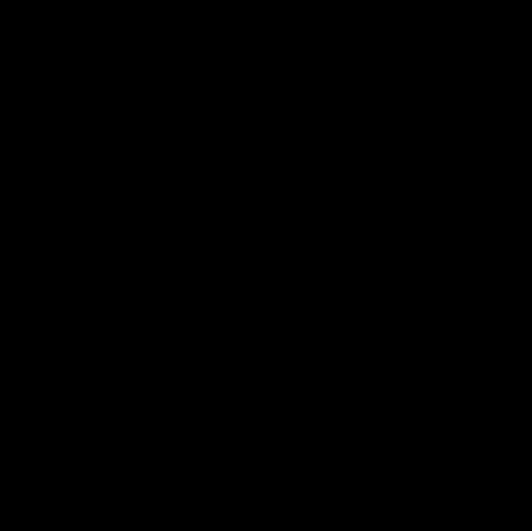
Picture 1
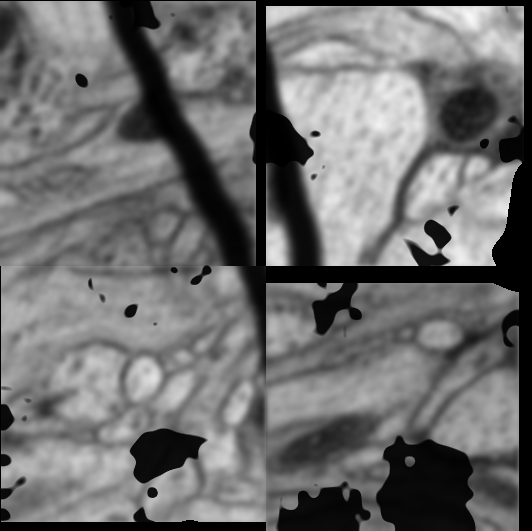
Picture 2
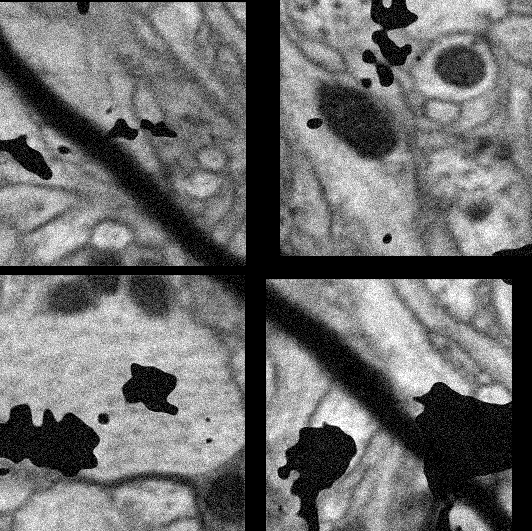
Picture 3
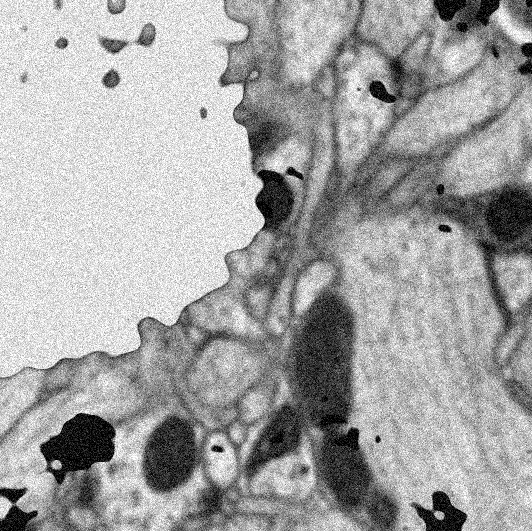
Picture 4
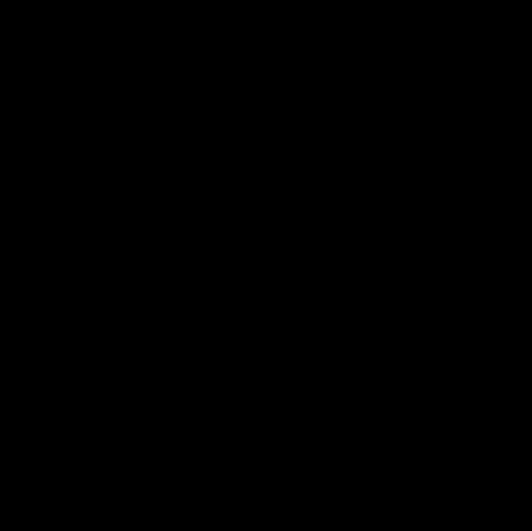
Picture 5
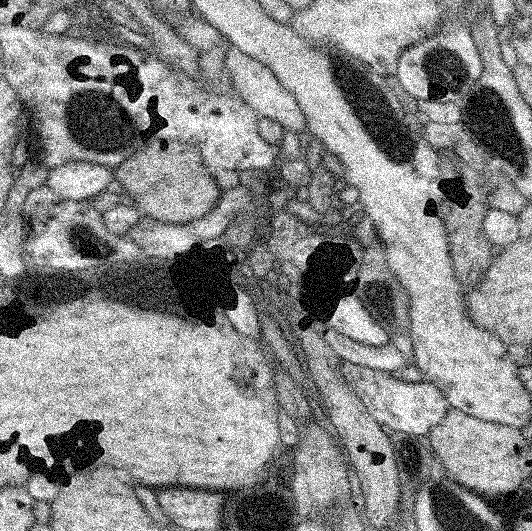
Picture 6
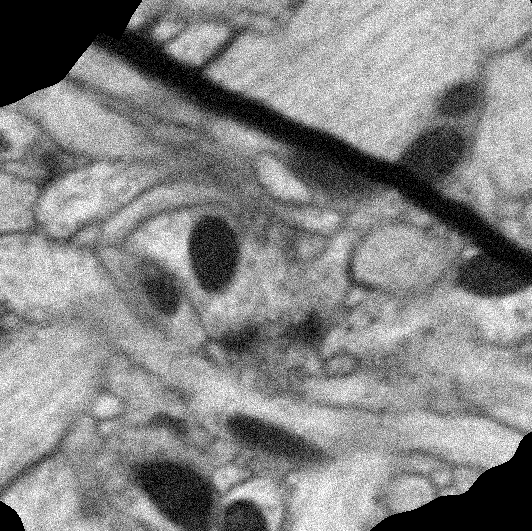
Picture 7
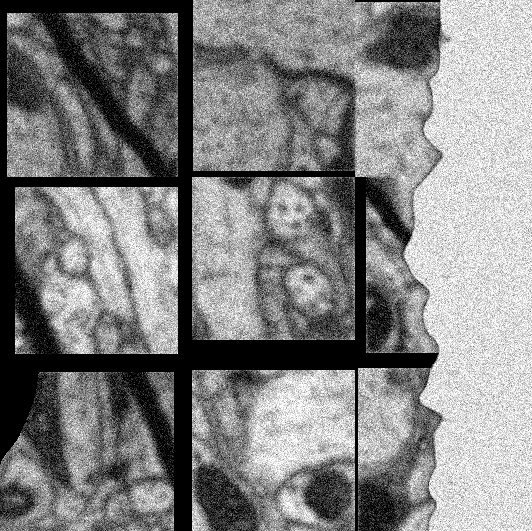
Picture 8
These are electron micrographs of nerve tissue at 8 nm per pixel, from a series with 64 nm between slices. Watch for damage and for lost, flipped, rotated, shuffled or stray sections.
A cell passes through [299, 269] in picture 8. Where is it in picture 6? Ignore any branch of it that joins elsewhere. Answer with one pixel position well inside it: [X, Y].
[500, 228]

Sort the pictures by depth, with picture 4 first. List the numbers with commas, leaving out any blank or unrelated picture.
4, 7, 6, 8, 2, 3

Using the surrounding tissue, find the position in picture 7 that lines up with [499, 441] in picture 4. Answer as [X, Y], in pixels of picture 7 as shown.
[351, 1]

